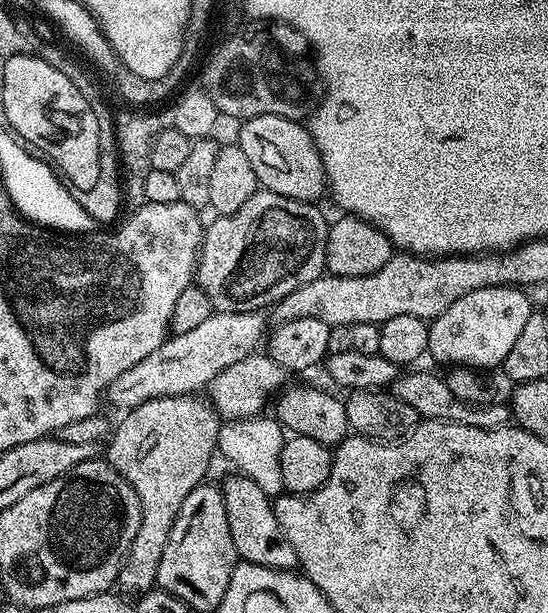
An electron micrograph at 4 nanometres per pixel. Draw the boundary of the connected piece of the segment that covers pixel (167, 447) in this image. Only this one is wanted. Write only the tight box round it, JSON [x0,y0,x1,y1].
[106,393,222,595]

